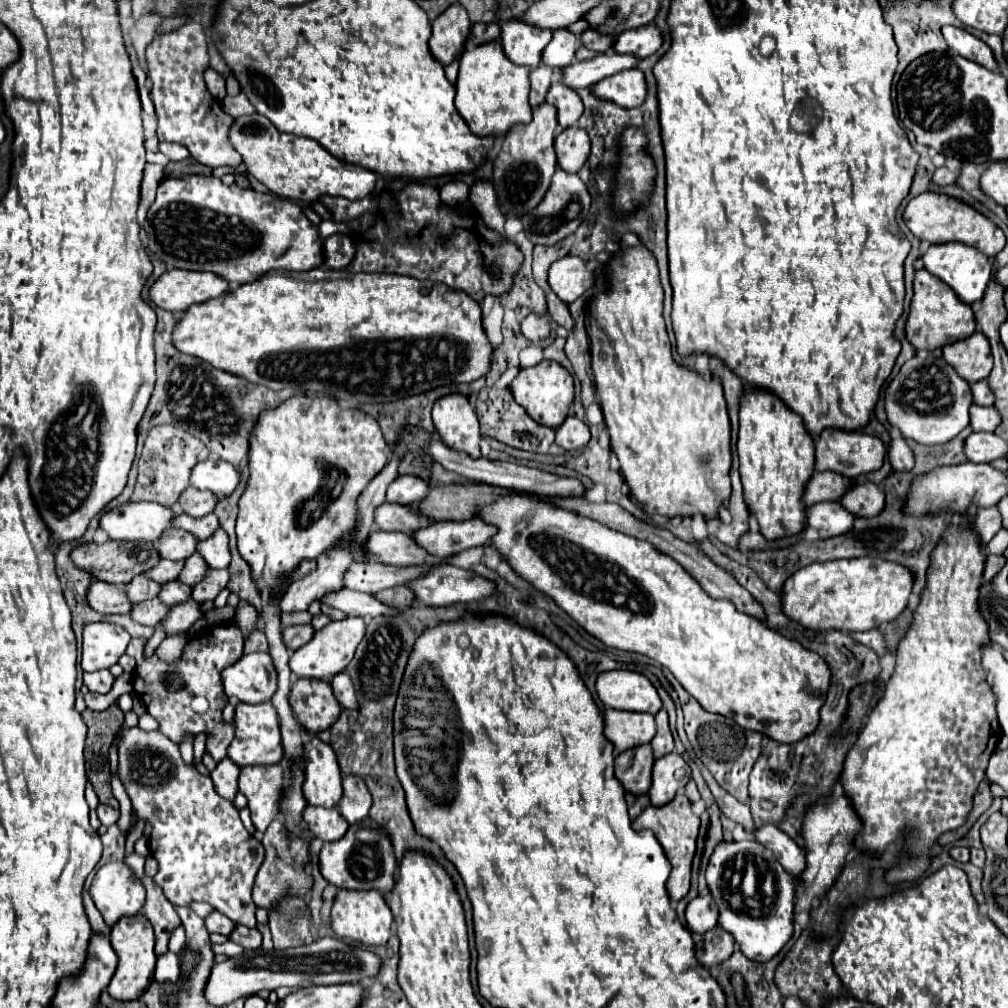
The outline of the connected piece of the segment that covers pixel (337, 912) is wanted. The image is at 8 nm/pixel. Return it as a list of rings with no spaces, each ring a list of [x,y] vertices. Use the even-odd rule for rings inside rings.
[[[338,890],[330,916],[332,930],[338,938],[348,938],[366,946],[384,946],[392,936],[392,912],[378,890]]]

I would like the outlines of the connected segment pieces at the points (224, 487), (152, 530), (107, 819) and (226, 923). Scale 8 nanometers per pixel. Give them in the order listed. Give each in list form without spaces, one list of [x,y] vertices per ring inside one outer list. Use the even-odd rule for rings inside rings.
[[[208,458],[204,462],[198,462],[192,468],[190,484],[198,490],[210,490],[216,496],[232,494],[238,486],[238,472],[228,462],[222,462],[218,458]]]
[[[128,502],[102,514],[100,528],[112,540],[156,542],[162,530],[170,528],[174,512],[154,502]]]
[[[98,804],[96,814],[98,814],[98,818],[100,818],[100,822],[102,822],[104,826],[110,826],[110,824],[114,824],[114,822],[120,818],[120,812],[118,812],[116,808],[108,806],[108,804]]]
[[[210,912],[206,918],[204,918],[204,924],[206,924],[206,930],[208,932],[220,932],[224,936],[230,934],[230,928],[234,928],[234,922],[230,922],[224,914],[220,912]]]

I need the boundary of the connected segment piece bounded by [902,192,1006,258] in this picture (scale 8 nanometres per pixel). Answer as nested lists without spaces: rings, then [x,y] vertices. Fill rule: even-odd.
[[[924,192],[916,198],[912,198],[906,204],[904,216],[902,216],[904,224],[908,226],[908,230],[922,242],[928,244],[948,244],[948,242],[962,242],[966,246],[972,246],[976,250],[980,250],[982,254],[994,258],[1006,244],[1006,236],[1004,232],[992,224],[988,218],[984,218],[980,212],[976,212],[974,208],[970,208],[968,204],[944,196],[944,194],[934,194],[934,192]]]

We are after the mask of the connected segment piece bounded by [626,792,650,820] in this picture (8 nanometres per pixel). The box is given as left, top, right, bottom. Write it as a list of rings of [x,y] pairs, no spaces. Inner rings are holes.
[[[626,794],[626,802],[628,802],[628,812],[630,812],[630,818],[634,820],[648,804],[650,804],[650,800],[648,800],[648,796],[644,794],[644,796],[636,796],[636,794]]]

